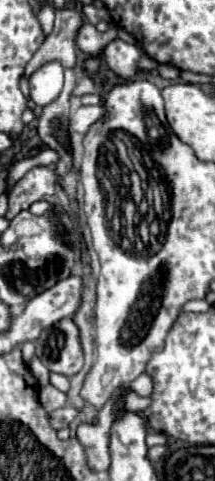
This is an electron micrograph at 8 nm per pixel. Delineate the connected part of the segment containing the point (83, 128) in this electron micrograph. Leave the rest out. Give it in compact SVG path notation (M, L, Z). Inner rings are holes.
M81 106L75 114L71 114L69 128L71 128L71 132L79 132L85 136L87 130L91 128L91 124L101 120L103 114L105 114L103 106Z

